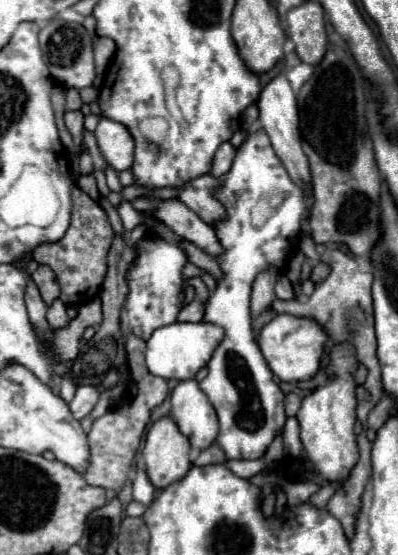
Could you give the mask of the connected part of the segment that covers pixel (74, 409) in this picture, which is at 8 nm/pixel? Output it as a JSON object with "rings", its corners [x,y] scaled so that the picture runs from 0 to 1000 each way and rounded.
{"rings":[[[193,695],[188,717],[173,724],[178,746],[183,746],[193,757],[214,753],[214,750],[234,739],[244,717],[249,717],[249,703],[244,703],[244,699],[234,699],[234,695]]]}

